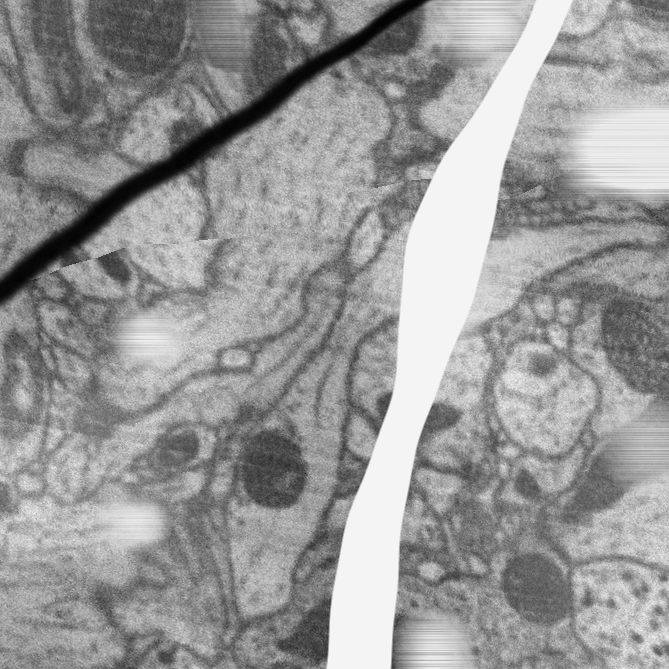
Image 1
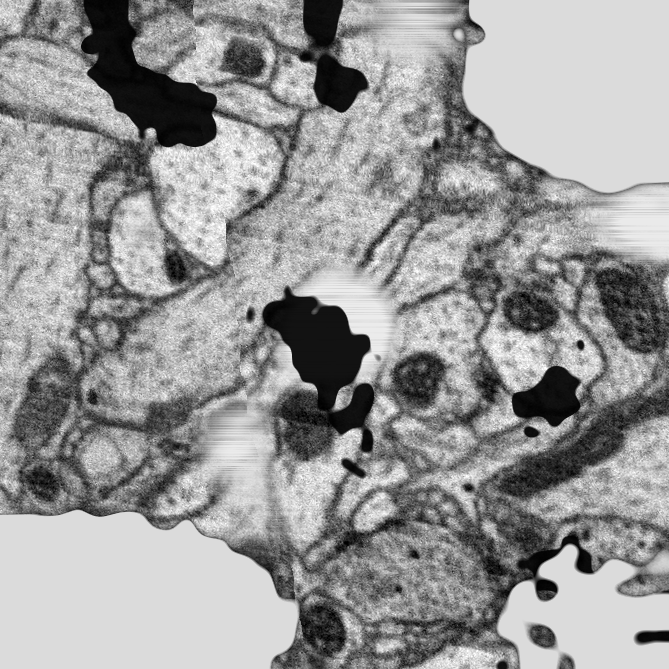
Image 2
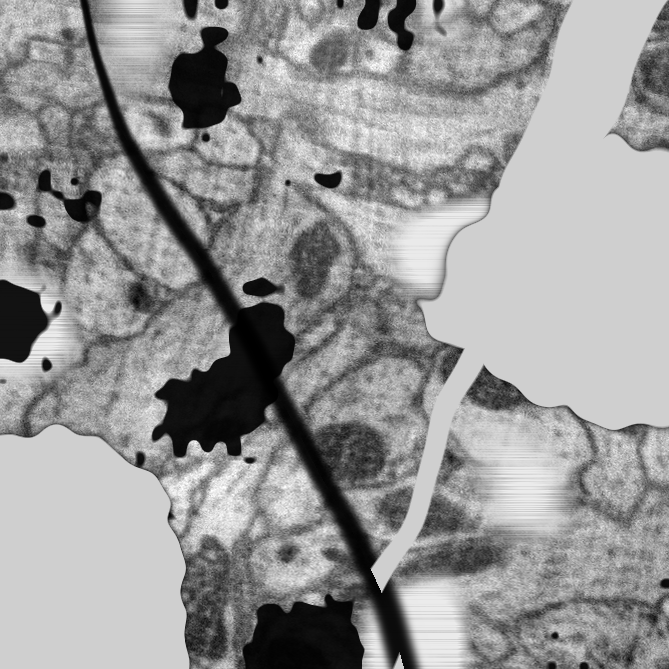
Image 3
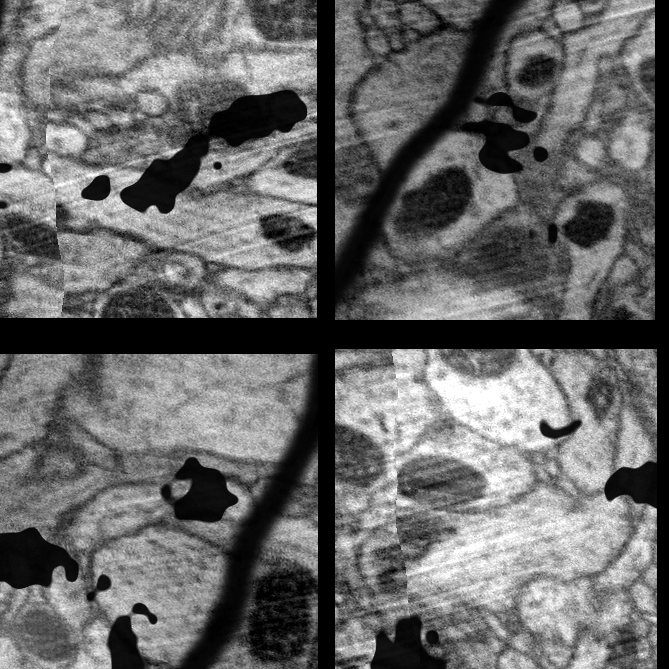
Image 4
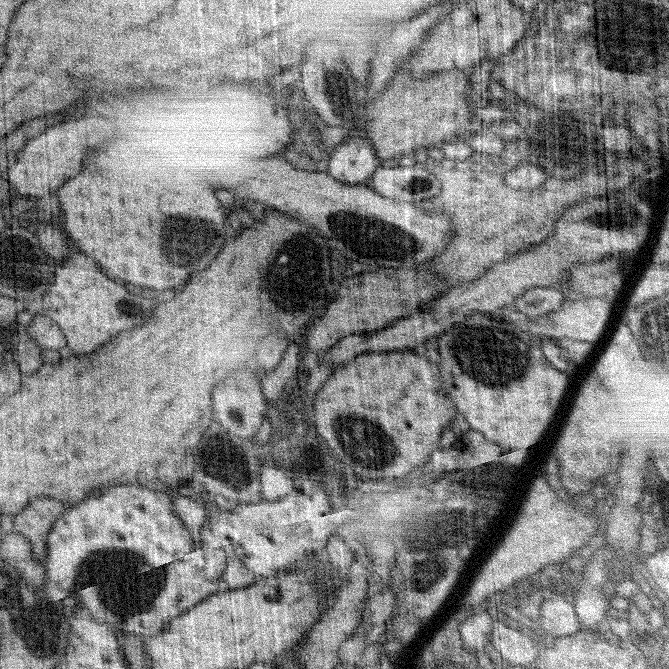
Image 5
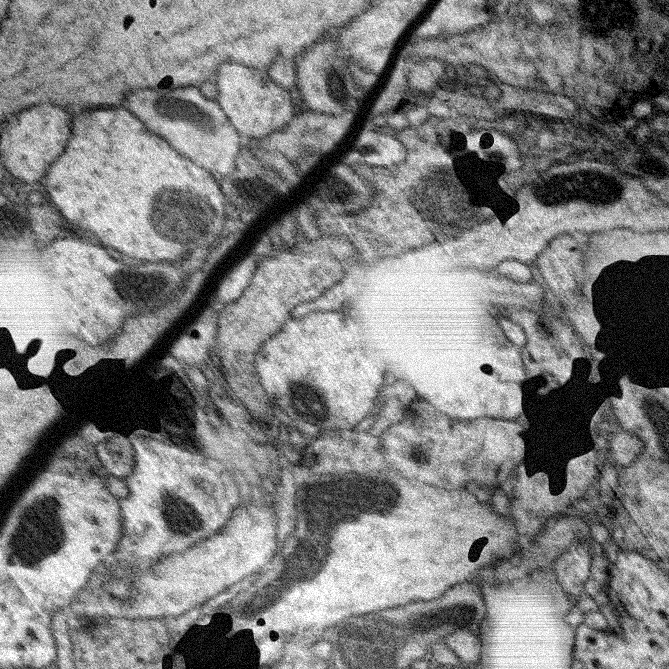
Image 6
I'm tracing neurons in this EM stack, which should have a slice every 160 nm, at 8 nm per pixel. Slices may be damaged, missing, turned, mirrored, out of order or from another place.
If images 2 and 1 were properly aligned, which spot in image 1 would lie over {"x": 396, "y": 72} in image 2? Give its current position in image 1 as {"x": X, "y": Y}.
{"x": 301, "y": 110}

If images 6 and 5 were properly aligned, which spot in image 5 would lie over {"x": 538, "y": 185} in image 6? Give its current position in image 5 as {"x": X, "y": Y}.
{"x": 573, "y": 214}

